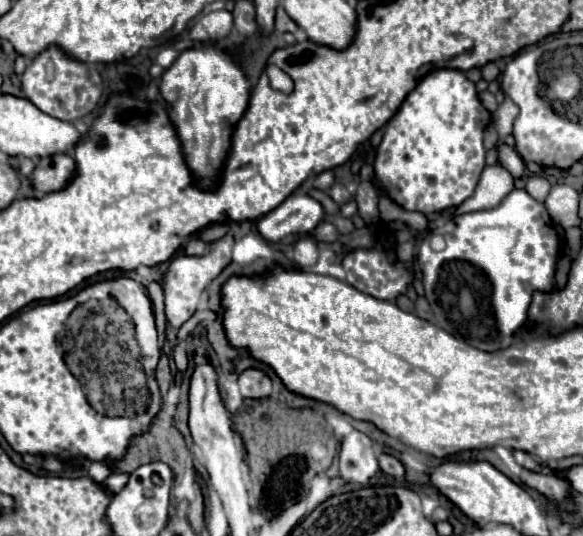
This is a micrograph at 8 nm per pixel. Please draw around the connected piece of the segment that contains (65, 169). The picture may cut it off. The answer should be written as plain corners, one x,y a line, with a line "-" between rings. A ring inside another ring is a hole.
53,154
49,158
41,158
37,168
31,174
33,186
39,192
57,192
69,184
69,176
73,176
75,160
67,154

